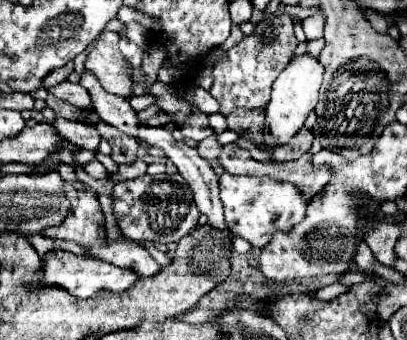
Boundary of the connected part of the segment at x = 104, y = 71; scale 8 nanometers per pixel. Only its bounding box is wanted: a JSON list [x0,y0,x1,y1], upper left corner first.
[85,33,133,99]

